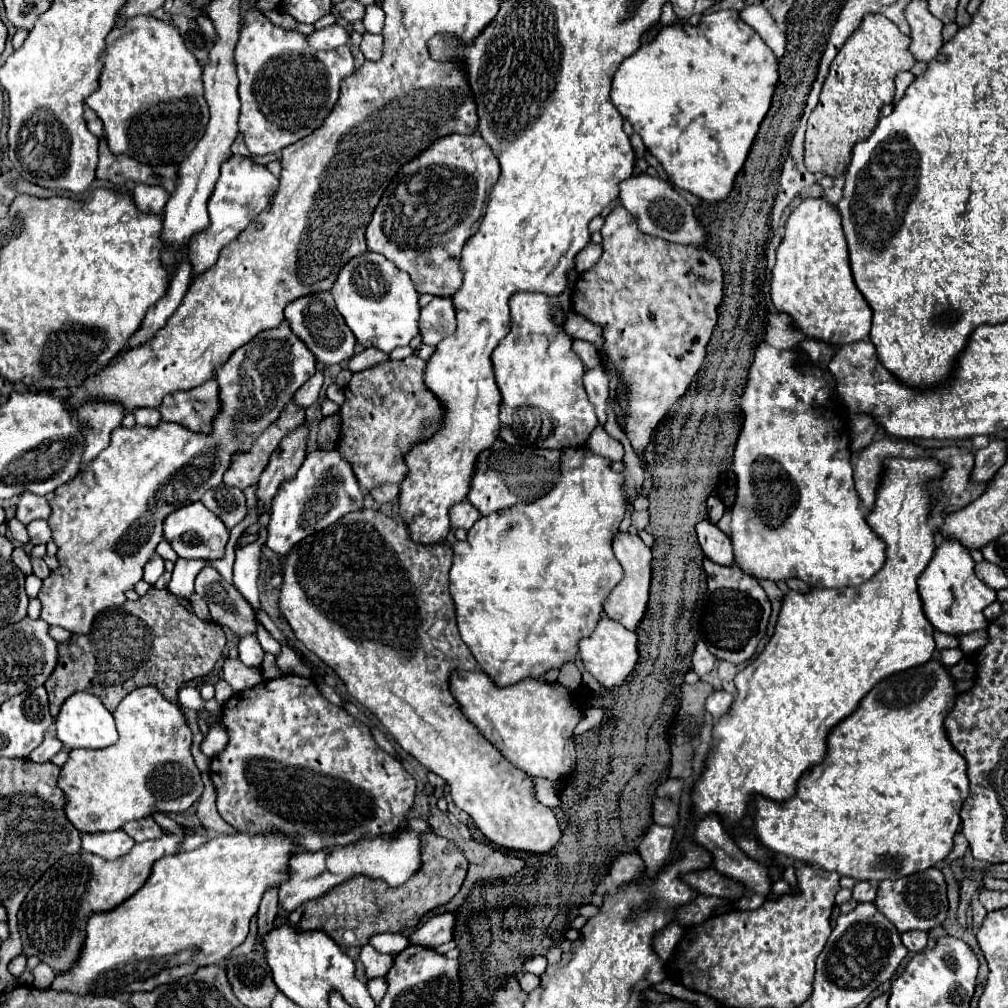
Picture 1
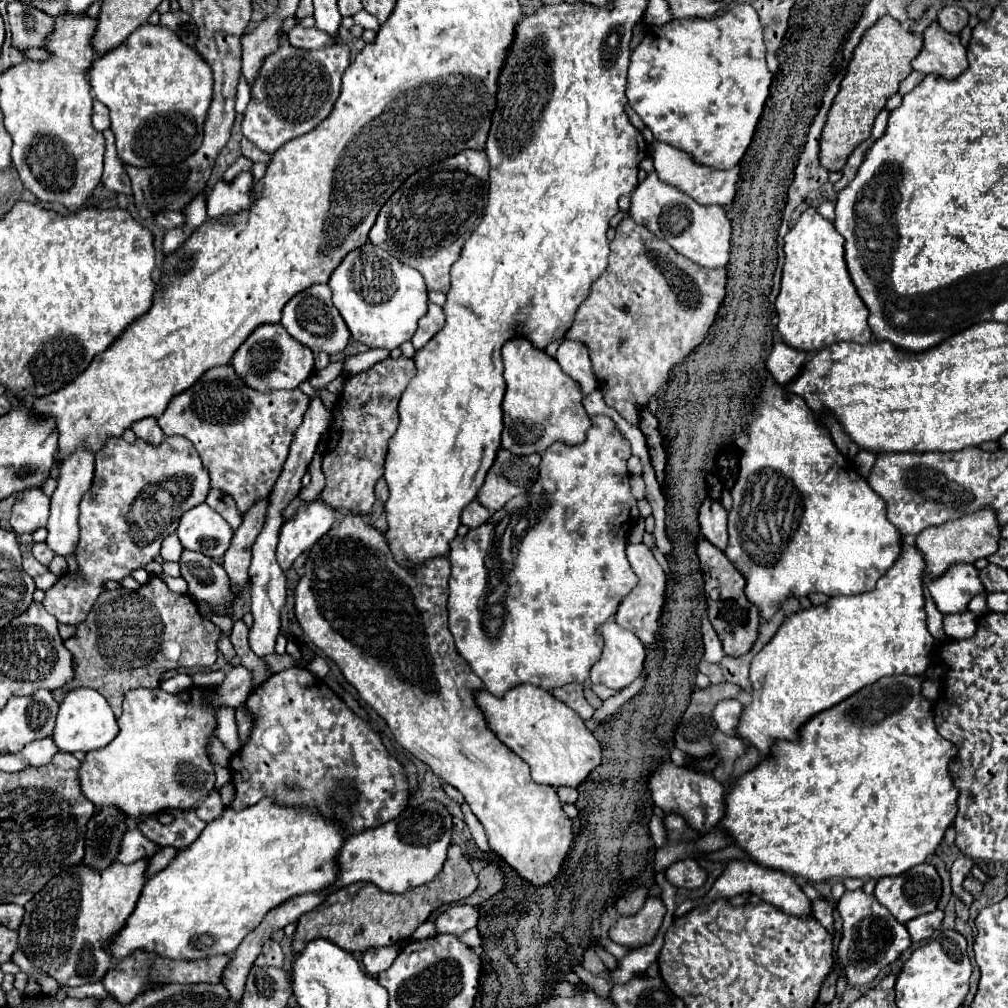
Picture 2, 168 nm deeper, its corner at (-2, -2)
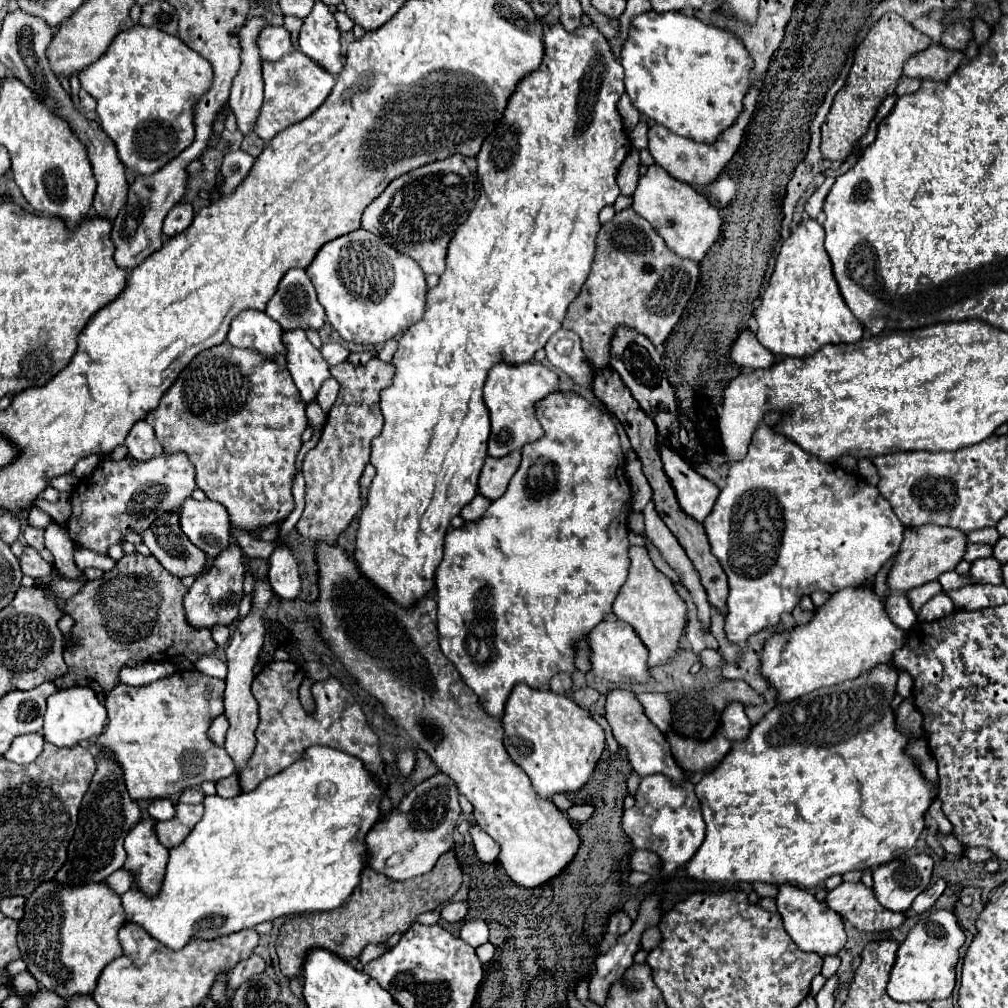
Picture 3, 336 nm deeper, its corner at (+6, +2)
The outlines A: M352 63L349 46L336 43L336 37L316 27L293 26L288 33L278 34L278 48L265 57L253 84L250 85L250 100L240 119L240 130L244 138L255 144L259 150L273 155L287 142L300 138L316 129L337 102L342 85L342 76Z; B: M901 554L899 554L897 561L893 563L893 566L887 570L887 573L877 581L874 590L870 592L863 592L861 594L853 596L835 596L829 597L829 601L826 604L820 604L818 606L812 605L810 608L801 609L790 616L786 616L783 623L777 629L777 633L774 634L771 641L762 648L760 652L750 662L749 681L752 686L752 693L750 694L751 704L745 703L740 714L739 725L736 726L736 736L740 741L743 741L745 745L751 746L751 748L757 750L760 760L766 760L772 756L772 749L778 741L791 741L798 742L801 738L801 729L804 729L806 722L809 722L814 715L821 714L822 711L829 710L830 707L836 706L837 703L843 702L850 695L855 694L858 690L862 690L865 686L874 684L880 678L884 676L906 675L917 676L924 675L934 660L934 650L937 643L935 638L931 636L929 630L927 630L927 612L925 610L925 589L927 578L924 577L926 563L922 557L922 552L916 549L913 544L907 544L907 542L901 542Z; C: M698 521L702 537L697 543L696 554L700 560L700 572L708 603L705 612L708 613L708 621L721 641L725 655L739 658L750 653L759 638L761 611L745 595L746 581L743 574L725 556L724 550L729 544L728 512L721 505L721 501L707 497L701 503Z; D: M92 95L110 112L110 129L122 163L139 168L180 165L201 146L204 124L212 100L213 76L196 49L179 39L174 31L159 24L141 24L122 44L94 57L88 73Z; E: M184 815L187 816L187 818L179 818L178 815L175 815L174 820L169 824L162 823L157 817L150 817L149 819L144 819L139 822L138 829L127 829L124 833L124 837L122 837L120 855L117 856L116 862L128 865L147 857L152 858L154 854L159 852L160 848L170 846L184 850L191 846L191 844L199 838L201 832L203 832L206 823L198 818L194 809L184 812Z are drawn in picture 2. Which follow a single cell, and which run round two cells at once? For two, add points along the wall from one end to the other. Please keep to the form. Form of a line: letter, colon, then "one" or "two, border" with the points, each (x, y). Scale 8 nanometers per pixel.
A: two, border (288, 33), (289, 43), (302, 49), (314, 49), (336, 43)
B: one
C: two, border (702, 537), (713, 544), (723, 551)
D: one
E: two, border (138, 828), (149, 839), (160, 847)

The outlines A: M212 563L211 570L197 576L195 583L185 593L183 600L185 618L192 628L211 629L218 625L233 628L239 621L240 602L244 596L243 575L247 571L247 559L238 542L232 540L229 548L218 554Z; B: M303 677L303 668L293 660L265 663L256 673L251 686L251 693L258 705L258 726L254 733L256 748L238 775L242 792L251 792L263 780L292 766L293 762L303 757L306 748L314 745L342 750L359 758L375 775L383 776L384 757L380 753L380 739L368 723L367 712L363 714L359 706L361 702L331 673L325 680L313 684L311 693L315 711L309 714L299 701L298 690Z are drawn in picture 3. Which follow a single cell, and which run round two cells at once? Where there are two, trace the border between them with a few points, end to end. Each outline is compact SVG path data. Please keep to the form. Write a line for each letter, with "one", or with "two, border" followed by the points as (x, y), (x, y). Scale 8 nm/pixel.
A: one
B: one

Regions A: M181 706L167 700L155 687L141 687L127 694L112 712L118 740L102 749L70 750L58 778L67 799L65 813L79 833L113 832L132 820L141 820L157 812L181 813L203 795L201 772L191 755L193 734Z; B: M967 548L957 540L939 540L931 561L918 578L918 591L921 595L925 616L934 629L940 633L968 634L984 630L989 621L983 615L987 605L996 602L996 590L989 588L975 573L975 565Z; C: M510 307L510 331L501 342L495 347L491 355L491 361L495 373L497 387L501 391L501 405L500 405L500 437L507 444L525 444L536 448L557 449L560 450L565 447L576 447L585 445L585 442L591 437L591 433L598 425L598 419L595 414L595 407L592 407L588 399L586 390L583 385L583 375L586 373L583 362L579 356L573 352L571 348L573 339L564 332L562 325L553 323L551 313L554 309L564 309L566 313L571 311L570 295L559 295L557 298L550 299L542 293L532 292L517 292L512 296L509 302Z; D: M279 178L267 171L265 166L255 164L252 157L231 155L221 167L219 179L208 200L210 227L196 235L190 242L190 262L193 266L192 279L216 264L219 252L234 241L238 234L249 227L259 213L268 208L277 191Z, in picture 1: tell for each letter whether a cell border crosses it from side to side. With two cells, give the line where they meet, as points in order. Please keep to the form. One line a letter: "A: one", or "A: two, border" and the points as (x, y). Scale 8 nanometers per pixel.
A: one
B: one
C: one
D: one

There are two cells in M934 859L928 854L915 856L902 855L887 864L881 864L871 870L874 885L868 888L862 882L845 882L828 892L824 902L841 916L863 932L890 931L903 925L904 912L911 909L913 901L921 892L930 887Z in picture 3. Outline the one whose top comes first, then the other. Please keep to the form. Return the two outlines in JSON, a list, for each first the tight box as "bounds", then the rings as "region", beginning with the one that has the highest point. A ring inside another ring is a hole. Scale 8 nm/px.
[{"bounds":[871,854,934,912],"region":[[[928,854],[902,855],[871,870],[872,890],[881,906],[894,912],[906,912],[921,892],[930,887],[934,859]]]},{"bounds":[824,882,904,932],"region":[[[845,882],[828,892],[824,902],[863,932],[890,931],[903,925],[904,912],[894,912],[879,904],[872,888],[862,882]]]}]

